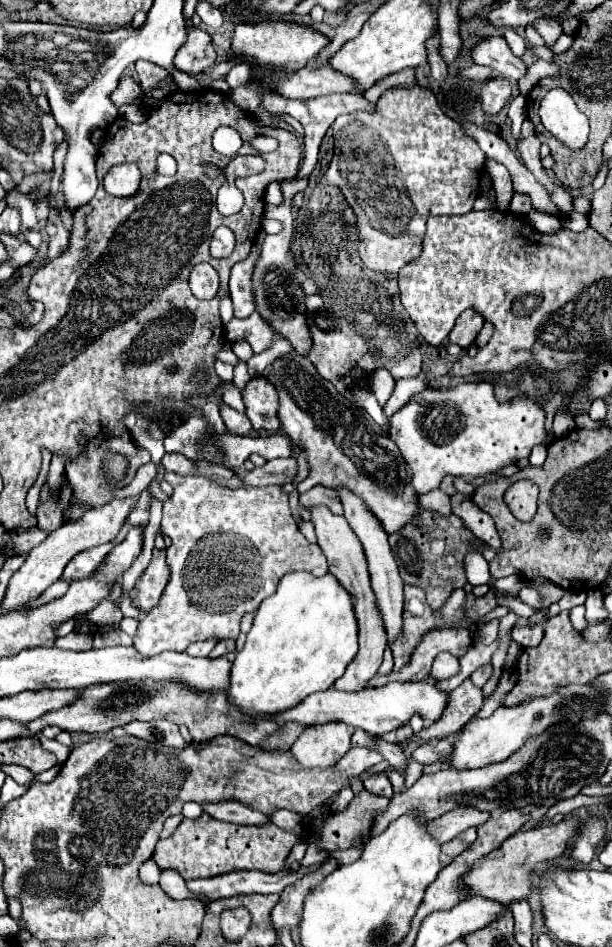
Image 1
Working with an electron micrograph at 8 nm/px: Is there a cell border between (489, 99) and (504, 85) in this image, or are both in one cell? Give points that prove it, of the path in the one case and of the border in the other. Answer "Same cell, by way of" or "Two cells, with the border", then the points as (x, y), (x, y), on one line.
Same cell, by way of (489, 89)

